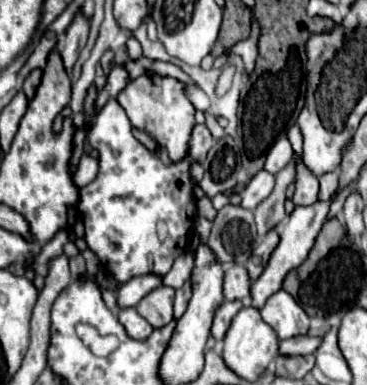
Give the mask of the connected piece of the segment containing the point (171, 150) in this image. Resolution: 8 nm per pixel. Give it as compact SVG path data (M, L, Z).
M145 73L137 79L131 79L127 87L117 95L117 101L125 109L131 125L149 133L161 147L165 147L173 163L189 155L189 141L193 127L197 123L195 123L195 107L189 101L183 81L157 73Z

